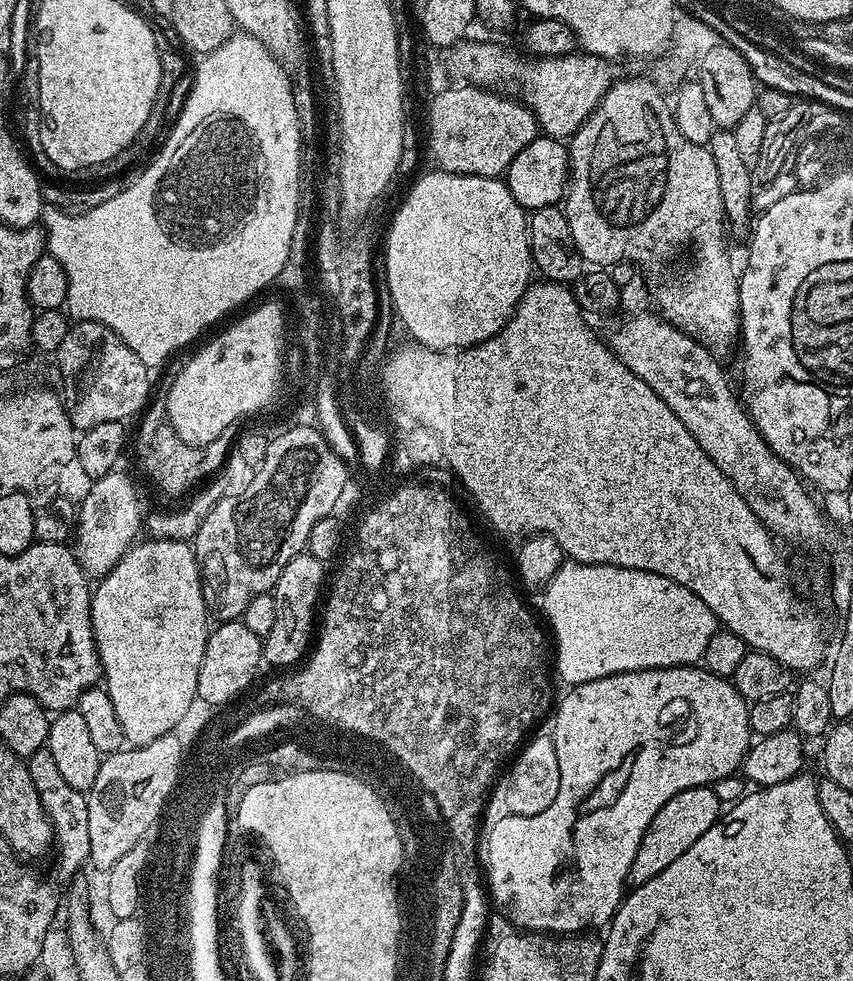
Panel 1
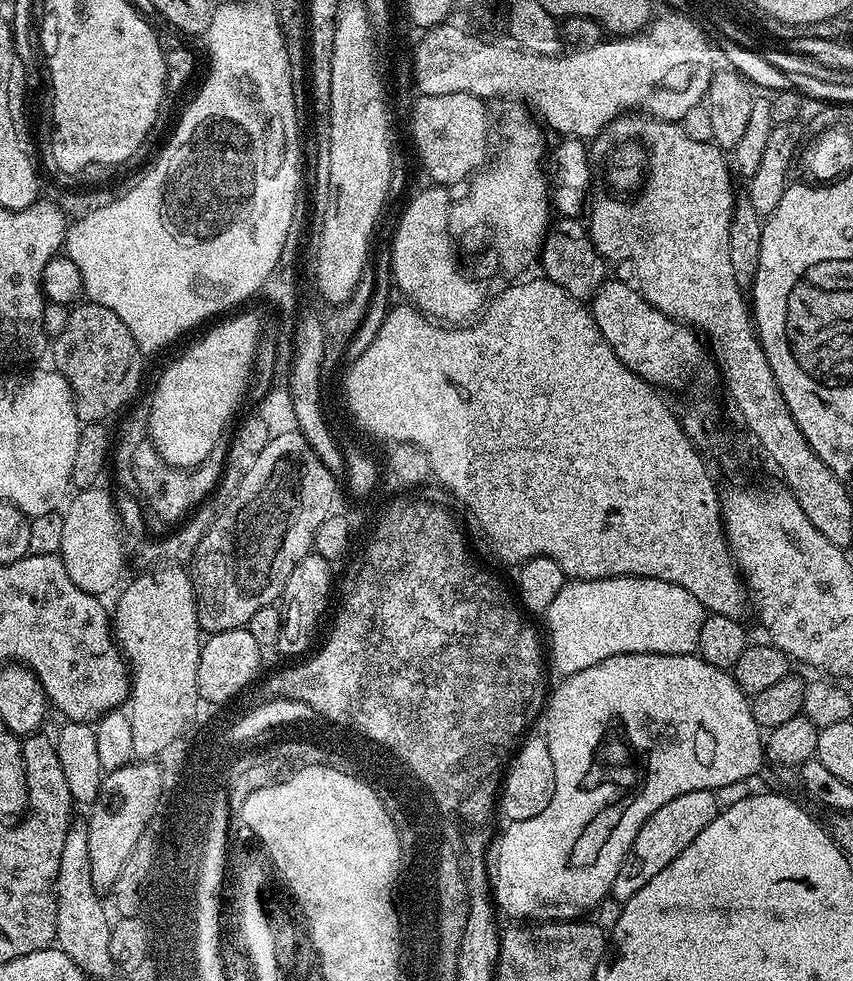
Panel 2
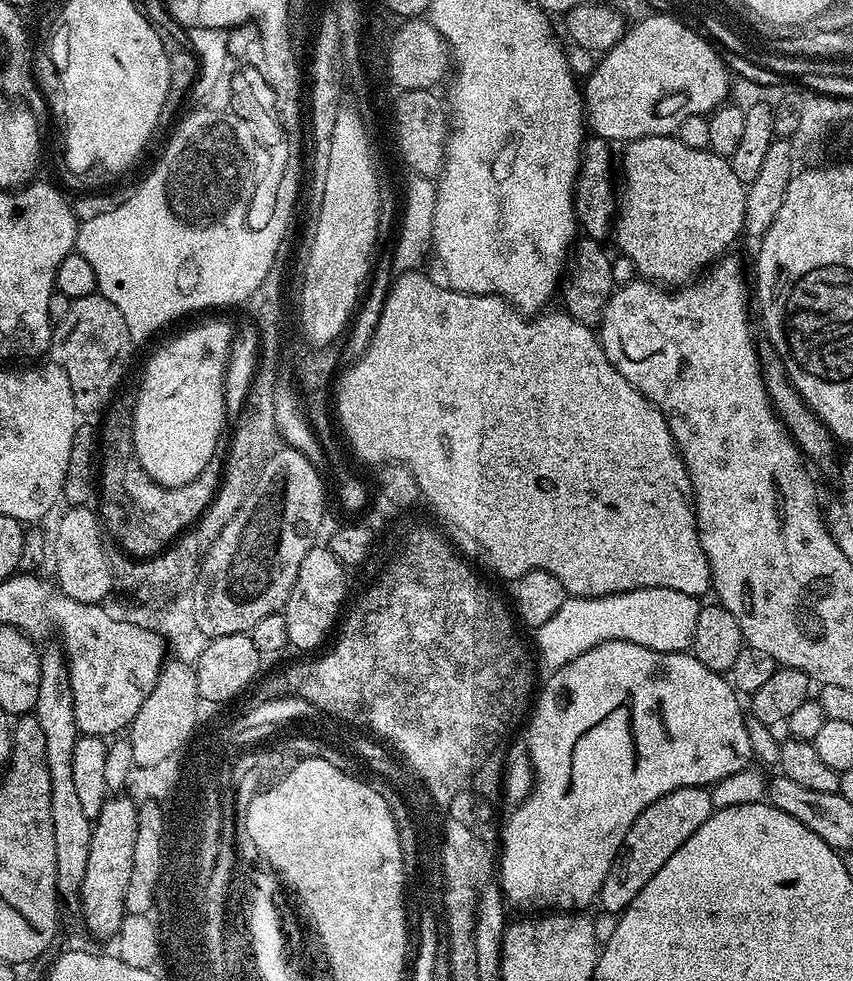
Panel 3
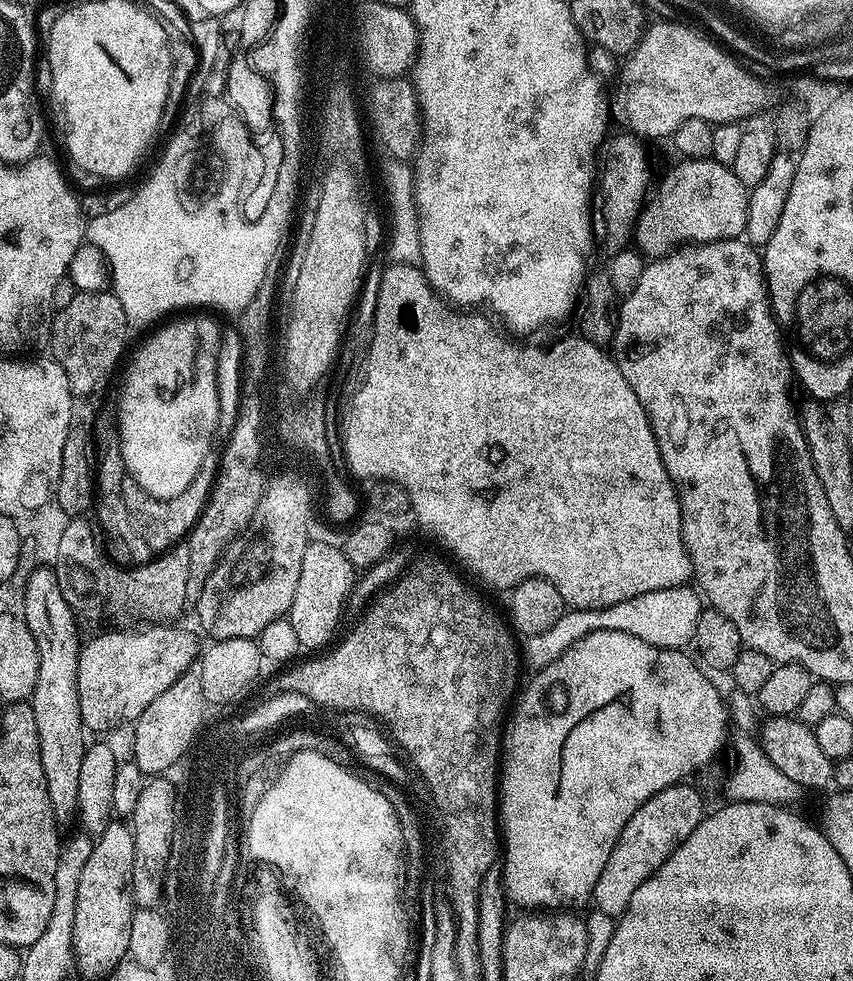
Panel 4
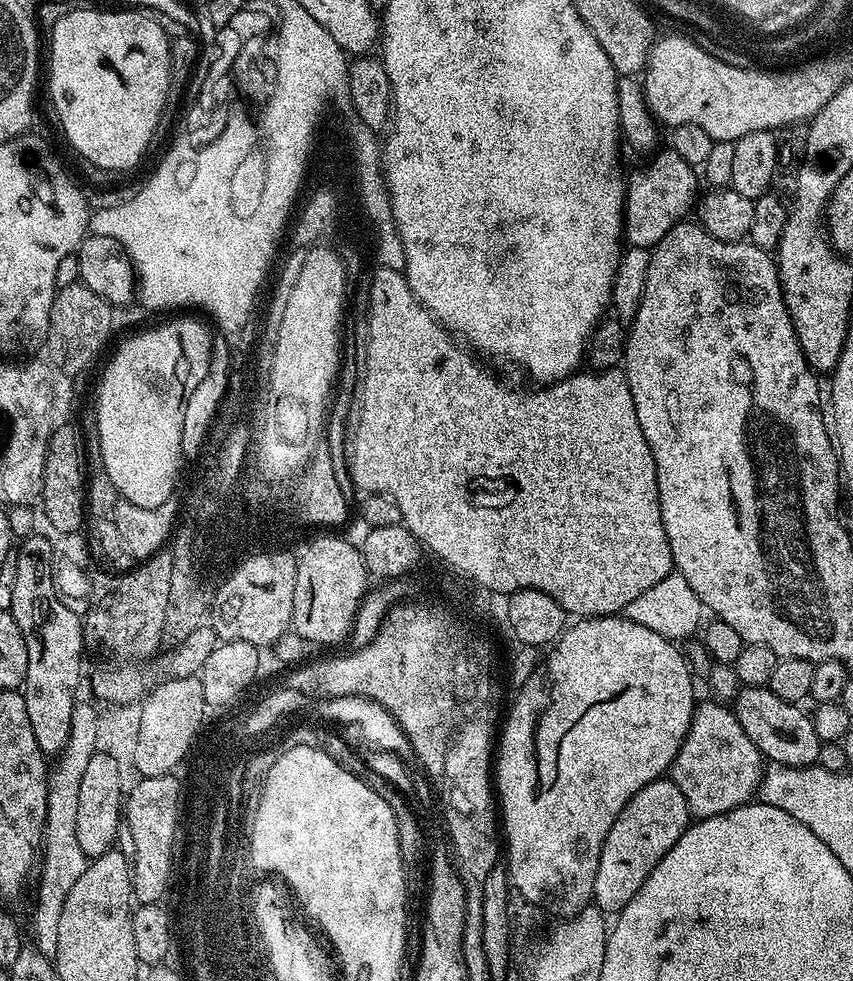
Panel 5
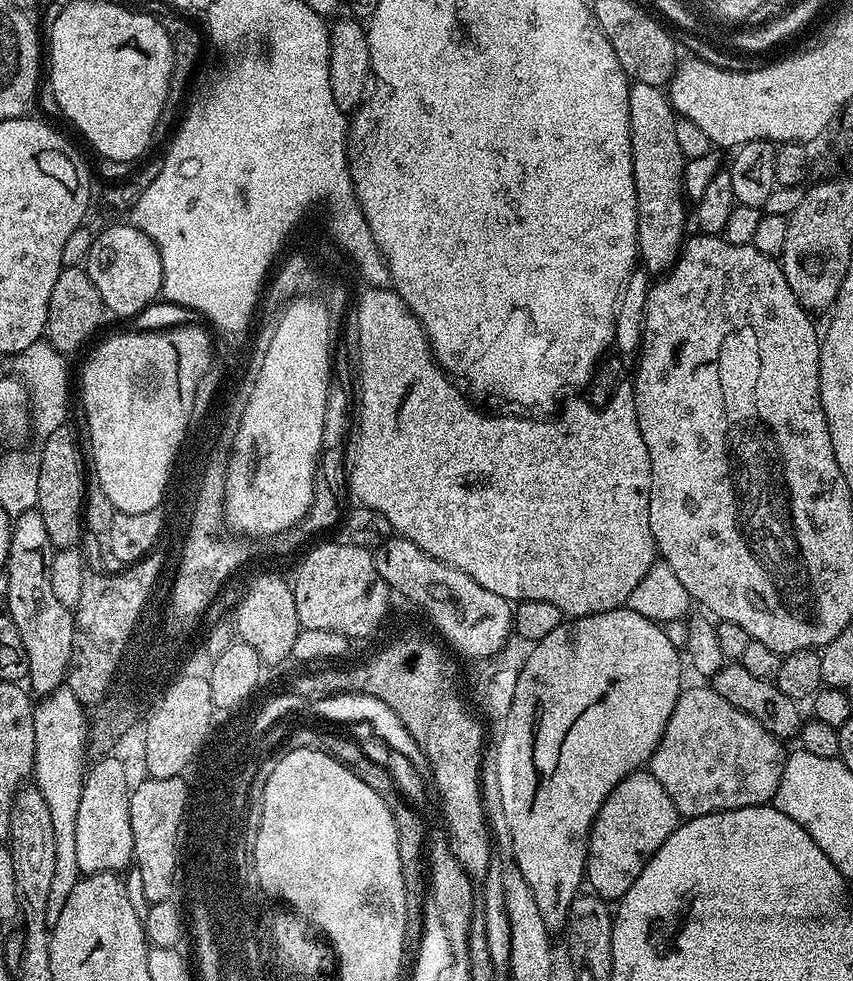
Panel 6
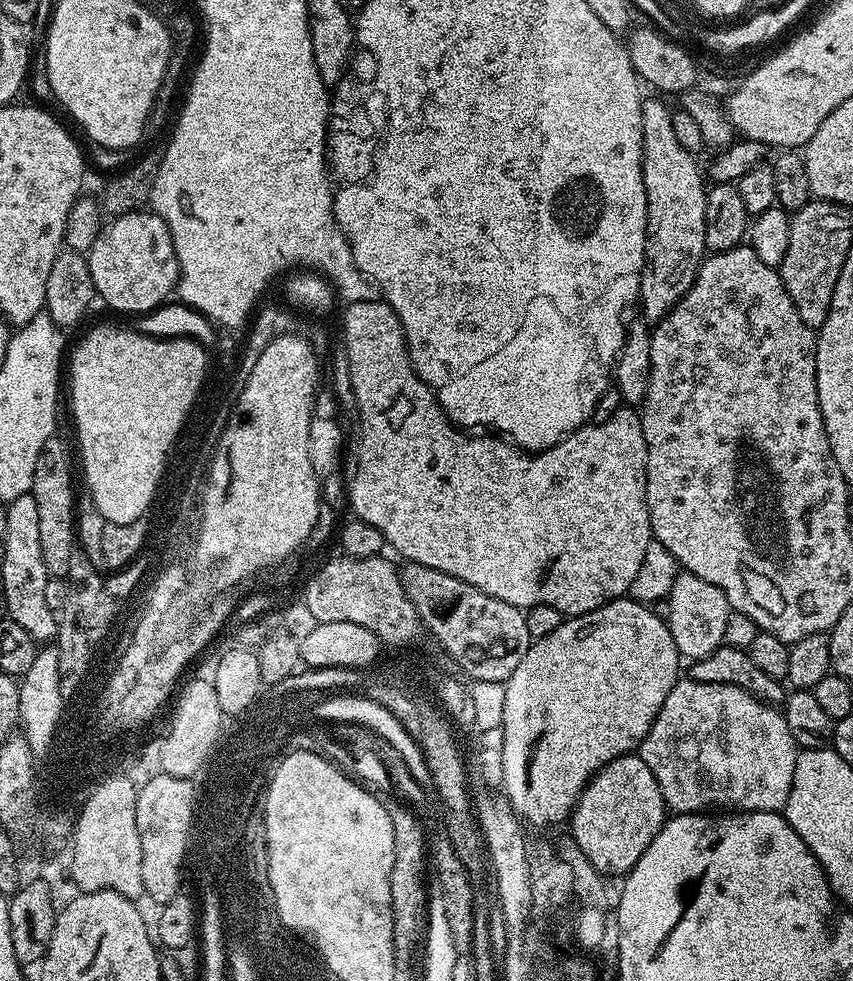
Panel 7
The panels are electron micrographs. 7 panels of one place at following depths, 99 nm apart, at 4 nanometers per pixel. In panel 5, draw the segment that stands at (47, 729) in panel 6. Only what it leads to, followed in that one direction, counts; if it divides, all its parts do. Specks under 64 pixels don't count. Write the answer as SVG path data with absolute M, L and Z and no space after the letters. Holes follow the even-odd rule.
M77 702L72 705L70 738L64 749L59 752L55 761L57 764L51 765L48 774L42 859L38 864L40 885L36 888L32 936L36 939L33 940L36 949L49 958L55 957L58 950L58 922L62 918L62 906L66 906L66 897L70 895L70 889L73 888L74 882L78 882L78 878L82 878L82 870L86 870L90 859L78 842L78 790L82 787L82 773L86 771L90 758L97 752L95 742L100 712L97 705L92 704Z

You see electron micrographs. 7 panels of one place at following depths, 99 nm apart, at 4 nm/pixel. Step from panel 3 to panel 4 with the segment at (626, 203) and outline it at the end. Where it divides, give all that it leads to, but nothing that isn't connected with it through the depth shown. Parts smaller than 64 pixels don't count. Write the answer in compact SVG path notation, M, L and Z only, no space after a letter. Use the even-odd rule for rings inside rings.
M711 158L681 159L679 163L665 178L660 197L647 203L637 221L634 238L645 257L659 258L689 242L705 244L708 240L731 240L739 237L746 226L750 189L738 182L729 165Z

